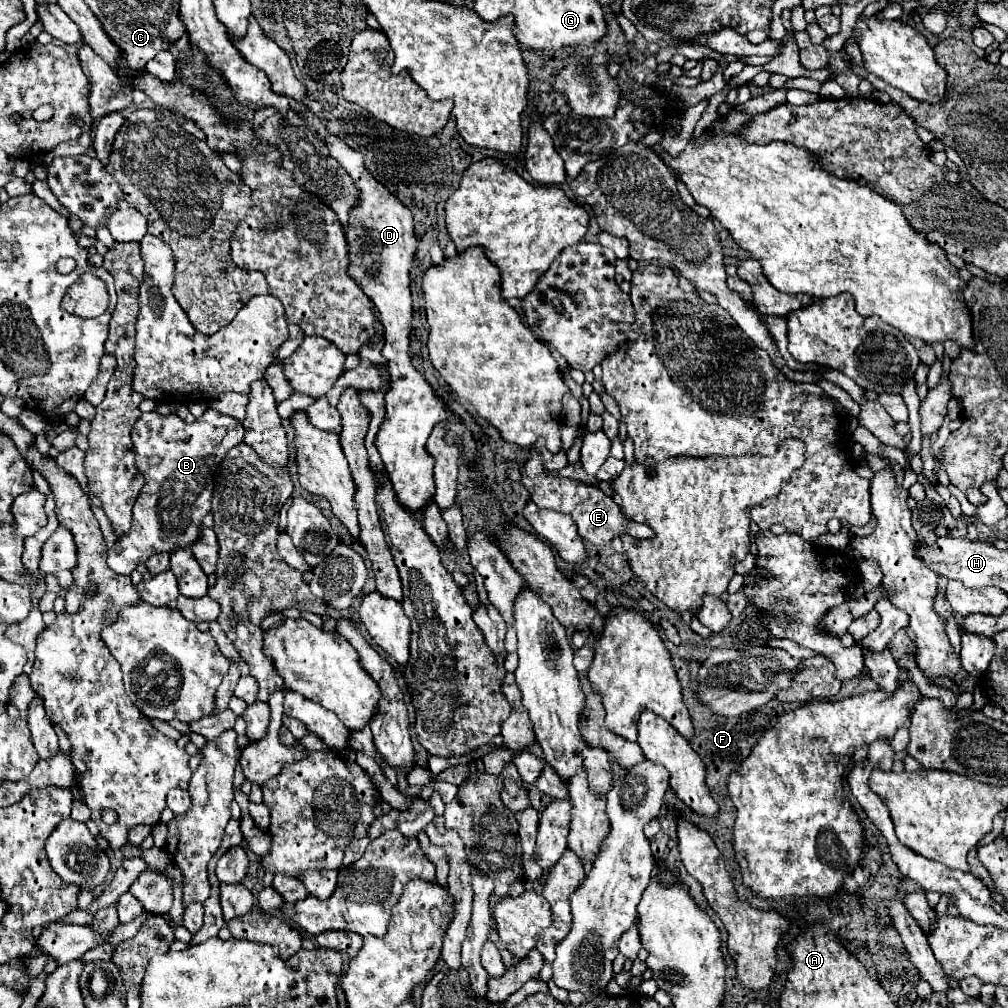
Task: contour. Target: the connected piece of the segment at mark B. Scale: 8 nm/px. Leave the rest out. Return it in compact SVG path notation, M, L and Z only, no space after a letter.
M207 409L199 419L191 425L181 421L175 413L159 415L159 413L143 413L131 431L133 437L133 453L137 461L137 469L145 475L145 485L135 499L133 505L133 521L127 535L117 539L107 555L107 565L121 575L131 575L131 571L147 561L155 553L173 553L177 549L191 547L201 535L201 521L211 511L211 495L213 495L213 477L221 459L243 441L243 425L241 421L227 417L215 409Z

